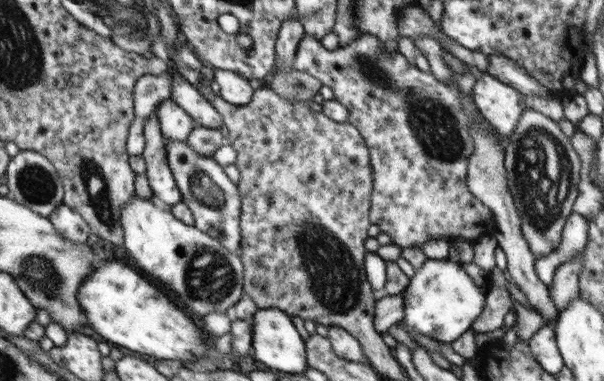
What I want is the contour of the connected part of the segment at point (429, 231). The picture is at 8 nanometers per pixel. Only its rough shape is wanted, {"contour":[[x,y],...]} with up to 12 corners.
{"contour":[[373,35],[295,69],[365,139],[369,219],[395,245],[494,236],[466,185],[476,77]]}

